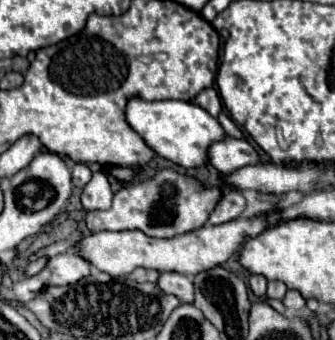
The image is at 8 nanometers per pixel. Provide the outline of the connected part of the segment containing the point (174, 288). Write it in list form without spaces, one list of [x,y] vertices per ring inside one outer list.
[[[160,273],[158,287],[164,293],[176,295],[182,303],[194,303],[194,285],[186,275],[180,273]]]

